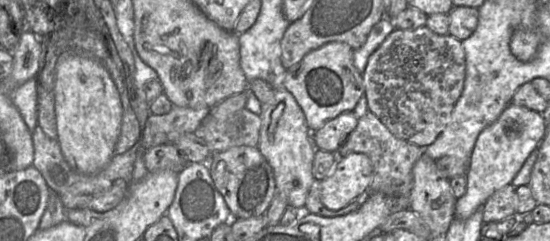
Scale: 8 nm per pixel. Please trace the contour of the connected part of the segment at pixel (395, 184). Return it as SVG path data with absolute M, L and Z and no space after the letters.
M368 110L358 119L356 128L348 135L347 139L336 152L337 157L345 157L351 153L366 154L373 165L373 180L369 193L379 192L393 197L397 207L409 208L410 193L413 187L413 166L424 154L424 148L409 143L394 136L389 129Z

